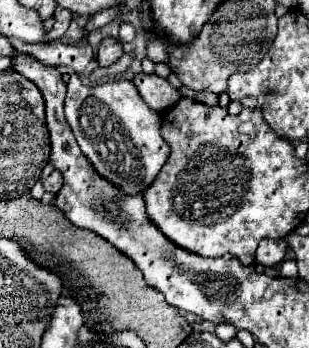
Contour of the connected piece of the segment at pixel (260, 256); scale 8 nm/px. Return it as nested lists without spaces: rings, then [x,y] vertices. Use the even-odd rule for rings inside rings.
[[[266,238],[264,242],[260,242],[260,246],[256,250],[256,262],[264,264],[264,266],[276,266],[284,260],[286,250],[288,250],[288,244],[284,240]]]

